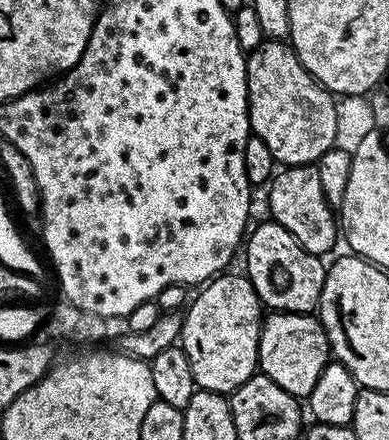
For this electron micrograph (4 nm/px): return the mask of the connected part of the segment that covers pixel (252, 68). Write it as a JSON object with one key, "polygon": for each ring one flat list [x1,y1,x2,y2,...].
{"polygon":[[263,40,260,47,249,50,246,58,246,86,248,87,248,111,253,136,268,143,275,162,279,166,314,165,324,151,335,148,338,137,338,109,334,106,335,94,325,89,300,63,293,45,286,41]]}

